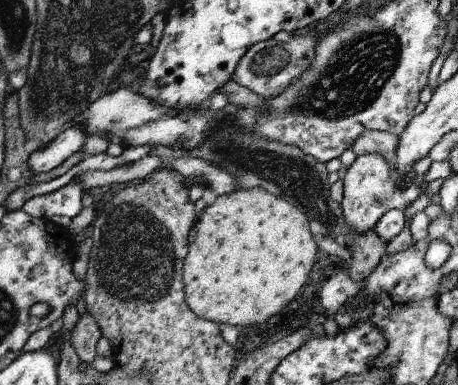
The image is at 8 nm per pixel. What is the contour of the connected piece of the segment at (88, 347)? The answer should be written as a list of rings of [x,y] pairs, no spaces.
[[[83,314],[70,330],[70,343],[79,362],[85,362],[87,369],[96,357],[95,343],[99,340],[100,330],[94,318]]]

